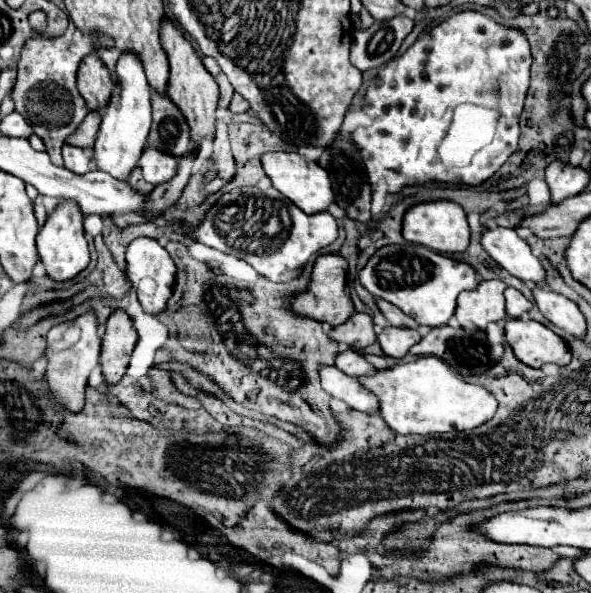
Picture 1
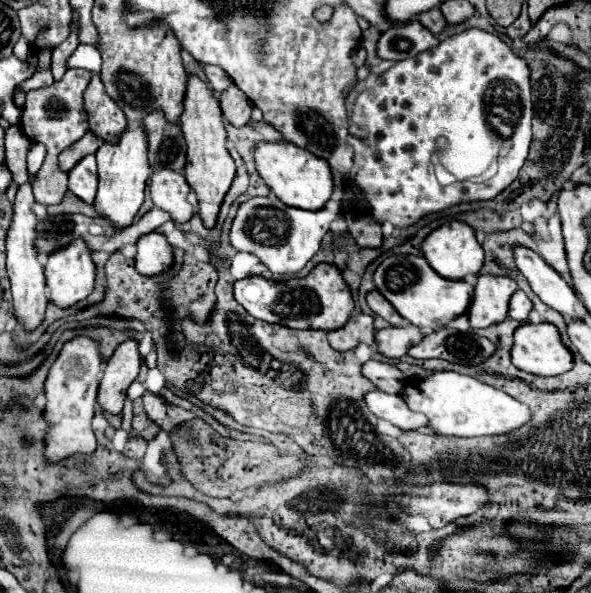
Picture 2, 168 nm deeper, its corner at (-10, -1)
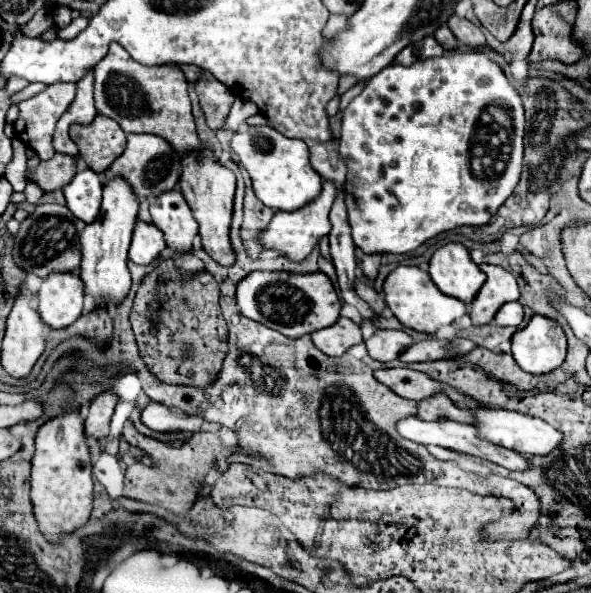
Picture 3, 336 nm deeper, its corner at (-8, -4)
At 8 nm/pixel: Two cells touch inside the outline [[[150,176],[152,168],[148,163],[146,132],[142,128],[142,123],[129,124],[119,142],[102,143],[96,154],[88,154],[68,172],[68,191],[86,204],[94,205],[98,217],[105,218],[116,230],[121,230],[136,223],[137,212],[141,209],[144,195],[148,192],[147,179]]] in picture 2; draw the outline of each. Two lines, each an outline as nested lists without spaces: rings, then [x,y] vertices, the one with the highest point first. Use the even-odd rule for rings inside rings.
[[[142,123],[129,124],[119,142],[104,142],[96,153],[98,167],[98,190],[94,208],[98,217],[105,218],[116,230],[121,230],[136,223],[137,212],[141,209],[144,195],[147,194],[147,179],[152,176],[148,163],[146,132]]]
[[[88,154],[68,172],[68,191],[77,198],[94,205],[98,190],[98,167],[96,154]]]

